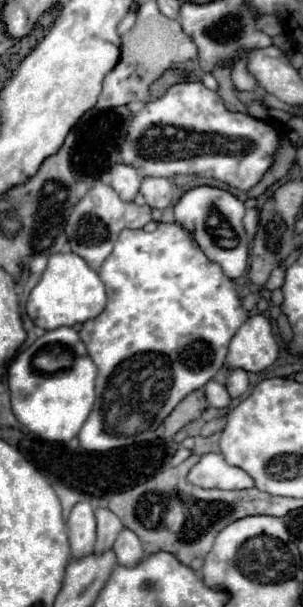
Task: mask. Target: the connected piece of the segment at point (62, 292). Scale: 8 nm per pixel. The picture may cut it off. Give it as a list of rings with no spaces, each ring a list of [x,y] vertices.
[[[57,253],[49,257],[41,281],[29,293],[27,315],[37,327],[51,331],[63,325],[73,327],[77,323],[85,323],[97,317],[105,309],[105,301],[105,285],[99,279],[99,275],[93,269],[89,269],[89,265],[75,253]]]

